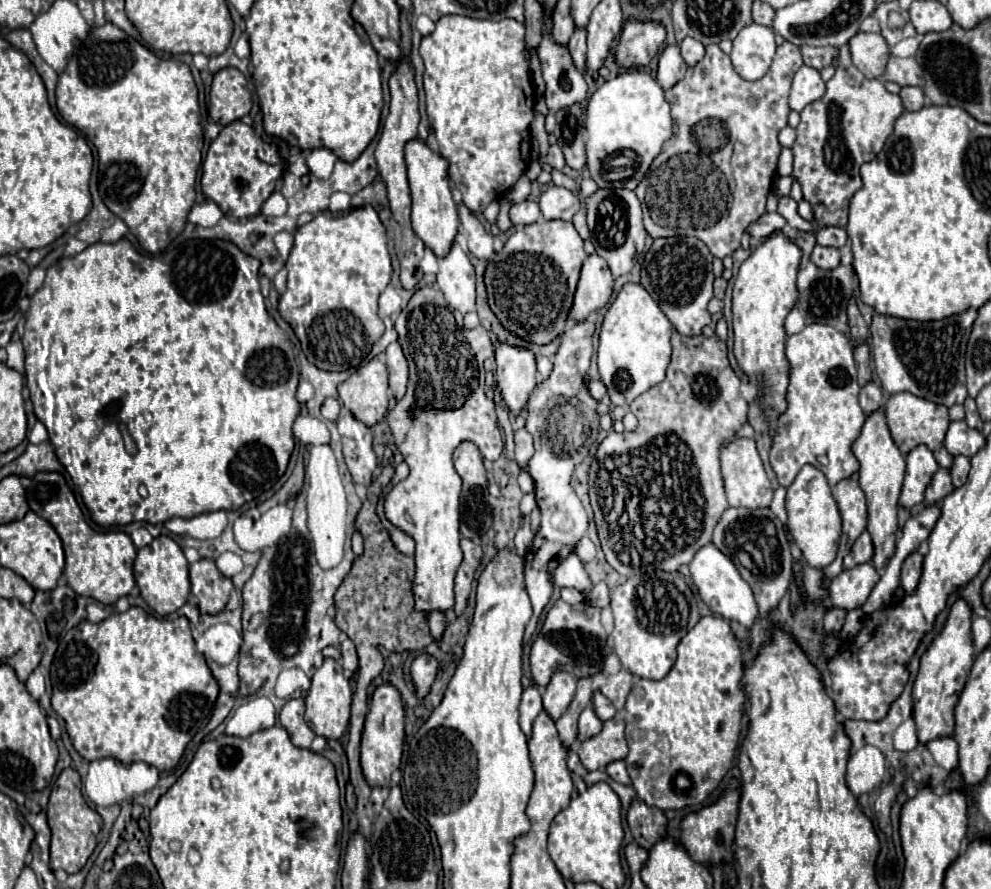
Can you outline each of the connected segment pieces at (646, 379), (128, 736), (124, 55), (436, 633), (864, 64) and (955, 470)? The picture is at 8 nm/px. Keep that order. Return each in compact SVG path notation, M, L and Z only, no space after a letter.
M625 283L607 309L599 333L599 375L613 405L629 407L645 389L665 379L665 369L671 357L671 335L673 325L643 285Z
M141 607L113 613L101 623L81 621L65 633L51 665L51 685L51 705L65 719L73 747L83 759L111 757L121 763L145 761L159 771L170 771L178 765L187 743L207 725L219 693L205 659L201 655L197 657L187 617L157 619Z
M105 23L103 27L97 27L95 31L91 31L91 35L81 43L81 47L75 49L75 53L73 53L71 61L67 63L65 71L59 75L59 81L57 81L57 111L61 113L61 117L69 125L79 129L97 147L97 153L99 153L99 193L101 193L101 199L107 205L107 209L127 223L129 231L137 237L137 241L139 241L139 245L144 252L152 255L163 252L163 249L183 231L183 227L187 223L187 213L195 203L195 177L197 177L197 172L201 167L203 129L201 129L201 123L199 123L198 89L195 87L191 69L181 61L173 61L173 59L165 61L165 59L155 57L139 41L133 41L133 37L129 37L127 33L121 33L121 29L117 29L115 25Z
M431 611L431 619L429 619L429 629L435 641L439 641L443 637L443 631L447 627L447 615L443 611Z
M855 33L849 39L849 51L853 65L869 79L877 79L885 71L885 61L889 59L889 47L879 33Z
M963 455L955 457L949 473L951 473L951 479L953 479L953 487L957 489L957 485L961 485L961 481L965 481L965 473L969 473L969 459L963 457Z

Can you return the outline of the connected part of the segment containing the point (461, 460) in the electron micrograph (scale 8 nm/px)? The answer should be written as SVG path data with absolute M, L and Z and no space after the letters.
M463 441L455 453L455 469L463 479L461 493L461 535L479 541L491 527L491 507L487 503L487 471L477 445Z

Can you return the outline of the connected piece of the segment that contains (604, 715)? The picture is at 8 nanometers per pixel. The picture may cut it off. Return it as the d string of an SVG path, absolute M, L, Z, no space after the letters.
M593 691L593 709L595 709L595 715L601 721L607 721L607 719L615 717L615 709L613 709L611 701L601 691Z

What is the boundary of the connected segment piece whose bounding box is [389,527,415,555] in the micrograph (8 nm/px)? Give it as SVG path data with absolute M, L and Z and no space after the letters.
M391 527L389 533L391 533L393 543L397 545L397 549L401 549L401 553L405 553L405 555L413 555L415 541L413 541L411 535L407 535L407 533L403 533L401 529L395 529L395 527Z

